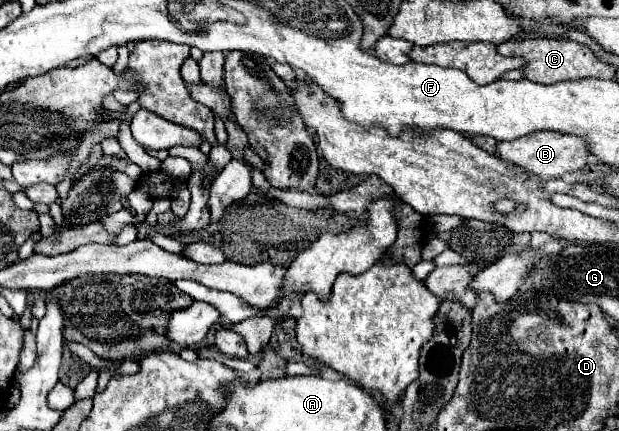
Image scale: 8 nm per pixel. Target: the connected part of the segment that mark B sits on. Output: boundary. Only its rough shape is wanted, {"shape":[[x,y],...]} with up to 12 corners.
{"shape":[[537,131],[497,143],[497,157],[541,179],[583,169],[581,135]]}

